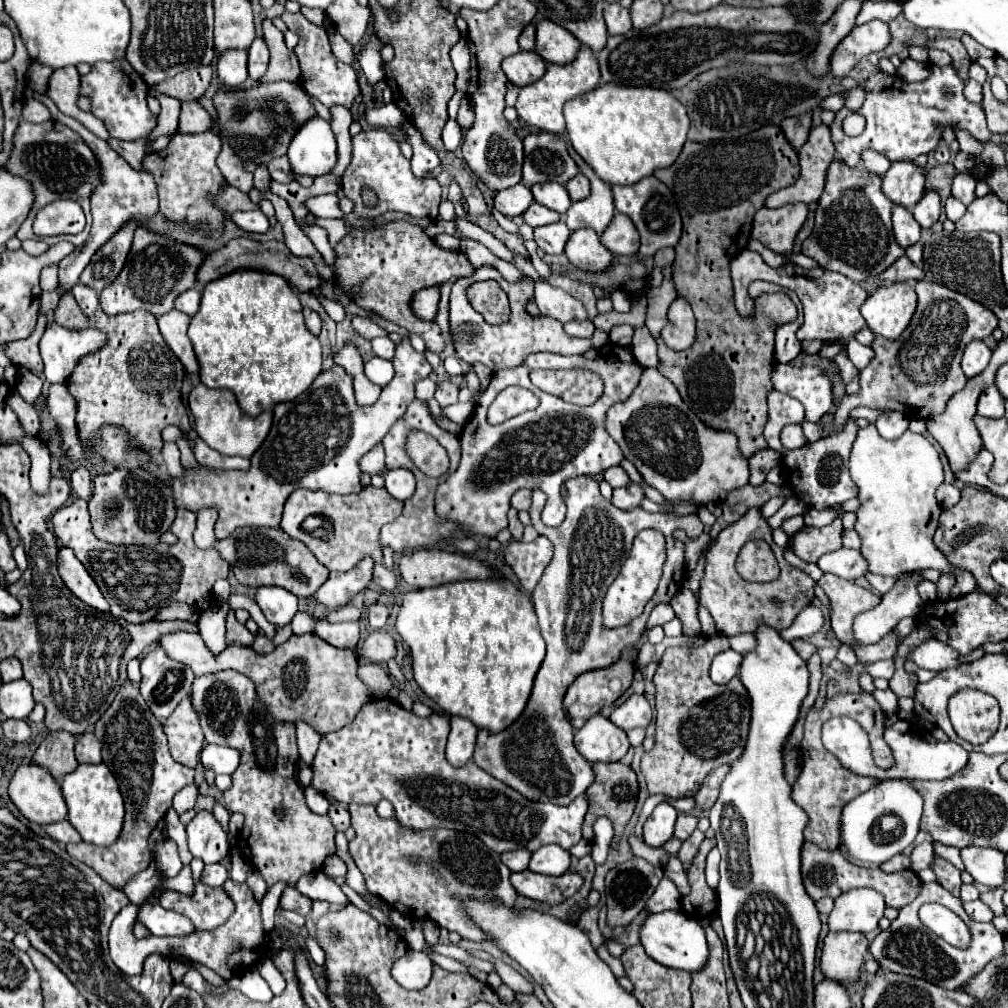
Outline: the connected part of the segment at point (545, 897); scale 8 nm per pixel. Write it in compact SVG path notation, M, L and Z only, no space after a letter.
M522 870L514 872L510 876L510 882L520 896L544 902L548 906L558 906L578 892L578 888L582 886L582 876L574 872L566 872L562 876L544 876L534 874L532 870Z

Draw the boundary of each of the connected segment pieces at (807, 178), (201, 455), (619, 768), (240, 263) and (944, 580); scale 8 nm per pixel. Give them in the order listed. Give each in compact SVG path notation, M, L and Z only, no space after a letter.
M820 124L810 130L806 144L798 150L800 156L800 178L766 198L766 208L780 208L794 202L816 202L820 200L826 184L826 170L834 160L834 144L830 140L830 130Z
M196 438L196 448L194 448L196 460L210 468L210 470L248 470L250 460L240 458L240 456L224 456L212 448L208 448L200 438Z
M596 762L596 764L592 764L592 770L594 770L596 778L594 778L592 786L586 790L590 806L588 806L588 812L586 812L586 820L582 824L582 836L584 836L584 840L592 842L594 840L594 832L592 832L594 822L600 816L606 816L612 822L612 828L614 828L614 838L612 838L610 848L618 848L618 842L624 834L624 828L626 828L628 820L632 818L634 808L636 808L636 798L638 798L638 790L640 790L638 778L636 778L636 772L622 762L612 762L612 764Z
M236 238L236 240L230 240L220 250L212 252L210 256L206 256L206 260L202 262L202 266L196 272L196 286L204 288L208 282L218 280L218 278L222 278L226 274L232 274L238 268L248 268L248 270L252 268L252 270L260 270L260 272L274 272L274 274L286 278L288 282L292 282L298 288L298 292L310 292L322 282L322 276L316 272L312 260L294 256L286 248L286 244L282 244L282 242L260 244L260 242L254 242L254 240L248 240L248 238Z
M942 574L936 586L938 586L938 598L936 598L936 602L944 602L944 600L950 598L950 590L954 586L954 578L948 576L948 574Z

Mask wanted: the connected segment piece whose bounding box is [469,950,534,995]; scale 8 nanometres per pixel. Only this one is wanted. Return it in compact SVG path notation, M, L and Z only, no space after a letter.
M481 950L469 951L469 953L474 957L490 961L494 965L496 973L500 976L503 983L510 987L515 995L533 993L534 986L507 963L495 959Z

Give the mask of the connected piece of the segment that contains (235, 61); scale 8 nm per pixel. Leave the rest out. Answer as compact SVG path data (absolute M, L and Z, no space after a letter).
M224 52L218 58L218 78L226 88L240 88L248 80L248 54Z

